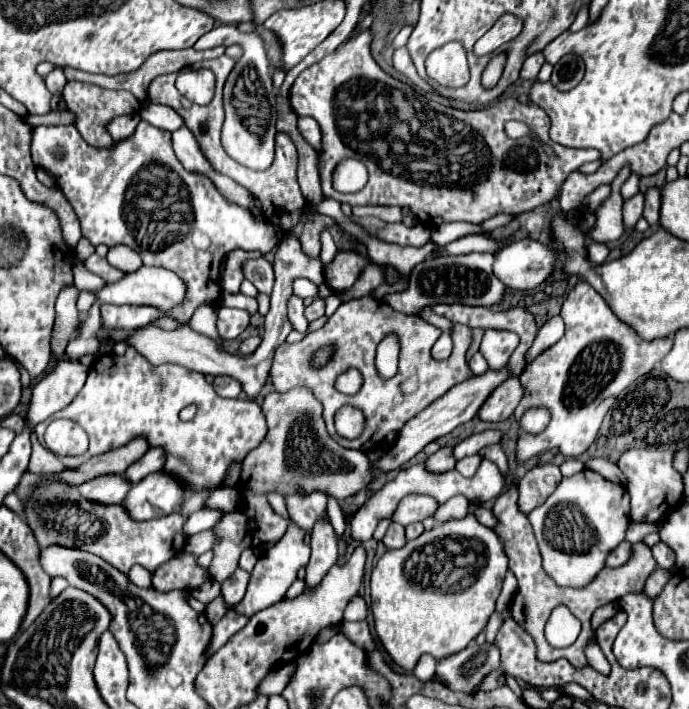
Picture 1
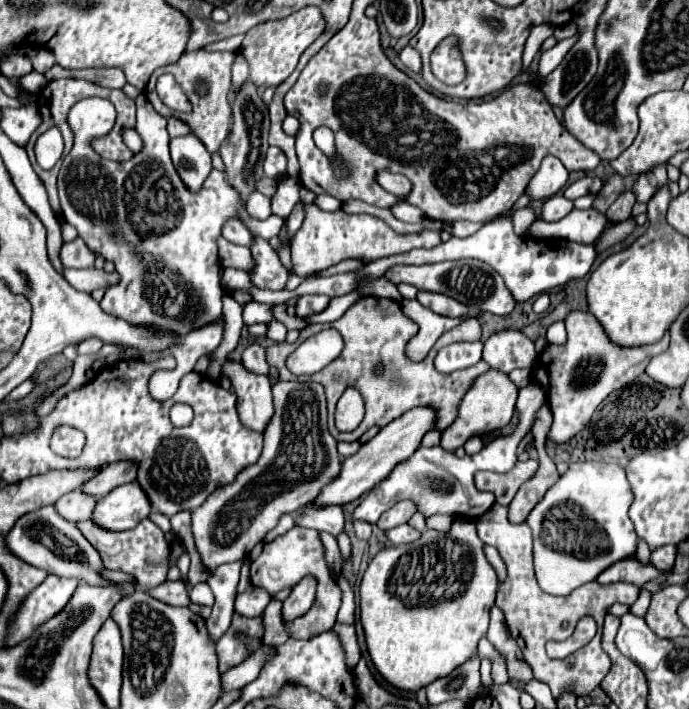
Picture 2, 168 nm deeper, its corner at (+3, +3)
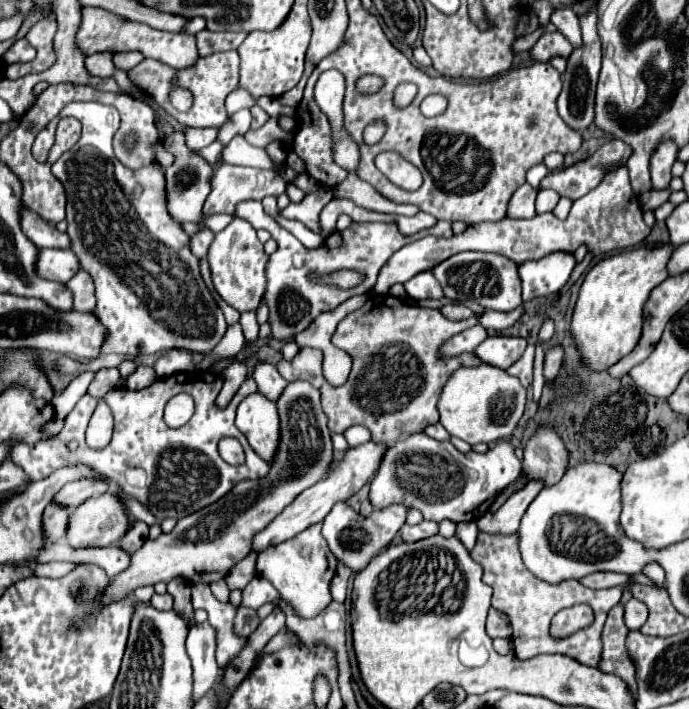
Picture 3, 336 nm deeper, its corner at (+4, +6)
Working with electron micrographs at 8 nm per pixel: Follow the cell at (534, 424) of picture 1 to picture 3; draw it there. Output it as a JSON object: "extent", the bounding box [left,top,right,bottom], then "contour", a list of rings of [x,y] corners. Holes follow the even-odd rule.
{"extent":[370,433,520,523],"contour":[[[416,433],[396,441],[386,449],[378,473],[370,485],[370,501],[376,509],[388,507],[392,503],[404,503],[408,509],[418,509],[424,519],[440,523],[448,519],[452,523],[476,521],[480,519],[498,493],[510,485],[520,475],[520,461],[514,455],[514,447],[508,441],[498,441],[490,445],[488,453],[468,455],[454,449],[450,441],[430,439],[426,433]],[[486,507],[484,511],[480,511]]]}

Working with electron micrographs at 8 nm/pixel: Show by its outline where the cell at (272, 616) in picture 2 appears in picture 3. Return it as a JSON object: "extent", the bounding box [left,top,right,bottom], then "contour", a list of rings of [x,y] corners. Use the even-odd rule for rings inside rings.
{"extent":[234,605,260,637],"contour":[[[240,605],[240,607],[236,609],[234,631],[236,631],[240,637],[248,637],[248,635],[258,627],[258,623],[260,623],[260,619],[258,619],[258,615],[256,615],[254,609],[244,607],[244,605]]]}

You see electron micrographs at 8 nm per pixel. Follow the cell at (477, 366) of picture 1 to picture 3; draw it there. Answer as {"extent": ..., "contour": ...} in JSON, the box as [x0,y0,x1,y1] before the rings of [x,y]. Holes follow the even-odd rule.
{"extent":[450,323,488,353],"contour":[[[478,323],[478,325],[474,325],[474,327],[470,327],[470,329],[466,329],[466,331],[458,333],[458,335],[454,335],[452,341],[450,341],[450,349],[452,349],[452,353],[474,351],[486,337],[488,337],[486,329]]]}

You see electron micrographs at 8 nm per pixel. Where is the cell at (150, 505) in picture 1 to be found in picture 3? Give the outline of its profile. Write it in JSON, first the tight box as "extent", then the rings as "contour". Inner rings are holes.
{"extent":[66,493,128,549],"contour":[[[106,493],[78,505],[68,519],[66,541],[74,549],[108,547],[116,543],[128,527],[128,517],[120,499]]]}

